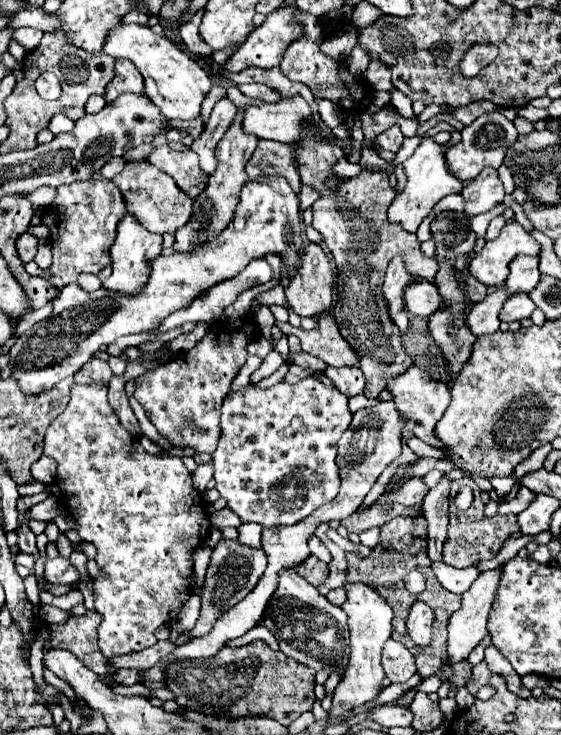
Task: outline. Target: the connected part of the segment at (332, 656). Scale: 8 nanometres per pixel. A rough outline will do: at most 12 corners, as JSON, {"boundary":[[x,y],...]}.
{"boundary":[[294,569],[260,623],[316,671],[346,665],[346,613]]}

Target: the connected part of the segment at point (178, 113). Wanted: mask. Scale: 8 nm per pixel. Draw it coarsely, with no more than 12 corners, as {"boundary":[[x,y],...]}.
{"boundary":[[146,25],[104,49],[130,59],[166,119],[196,119],[212,77]]}

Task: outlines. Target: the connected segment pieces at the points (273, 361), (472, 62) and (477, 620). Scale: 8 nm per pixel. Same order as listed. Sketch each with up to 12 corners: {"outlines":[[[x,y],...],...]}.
{"outlines":[[[278,351],[262,361],[250,375],[250,381],[262,381],[284,363]],[[474,43],[464,53],[458,71],[474,77],[498,55],[494,43]],[[502,567],[484,571],[448,623],[448,657],[462,661],[486,635]]]}

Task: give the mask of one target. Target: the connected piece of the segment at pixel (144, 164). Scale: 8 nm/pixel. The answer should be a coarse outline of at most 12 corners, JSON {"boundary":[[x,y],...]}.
{"boundary":[[148,161],[114,183],[152,233],[174,235],[194,199]]}

